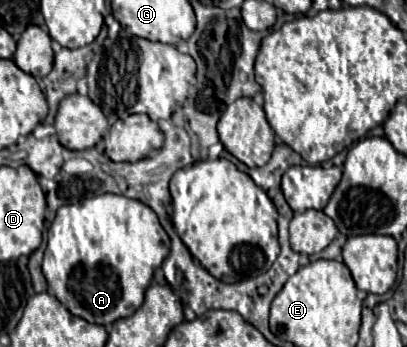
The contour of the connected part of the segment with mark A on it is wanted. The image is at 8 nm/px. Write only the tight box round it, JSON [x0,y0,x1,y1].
[42,193,170,325]

